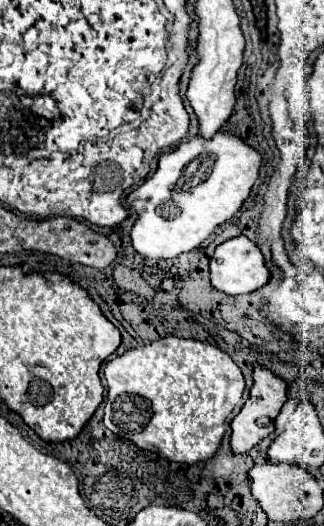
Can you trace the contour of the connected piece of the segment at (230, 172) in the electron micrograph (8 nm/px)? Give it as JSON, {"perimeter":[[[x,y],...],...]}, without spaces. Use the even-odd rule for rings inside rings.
{"perimeter":[[[225,130],[215,132],[213,138],[203,138],[201,134],[197,134],[195,138],[181,142],[175,150],[161,154],[157,172],[127,196],[129,208],[133,208],[139,214],[131,230],[133,248],[145,258],[175,258],[183,252],[195,250],[217,226],[227,222],[241,208],[241,204],[247,200],[253,184],[259,178],[259,168],[261,154],[253,146],[249,146],[239,134]],[[169,202],[173,202],[179,212],[167,218],[165,206]]]}

